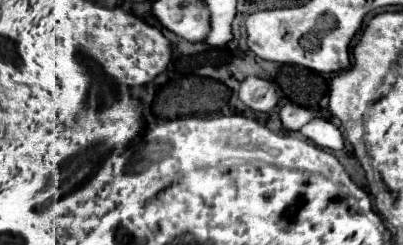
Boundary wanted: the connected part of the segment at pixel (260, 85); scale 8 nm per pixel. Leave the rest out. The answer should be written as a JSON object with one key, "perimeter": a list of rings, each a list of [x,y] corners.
{"perimeter":[[[248,76],[238,90],[238,98],[254,112],[270,112],[278,104],[278,92],[268,80]]]}

